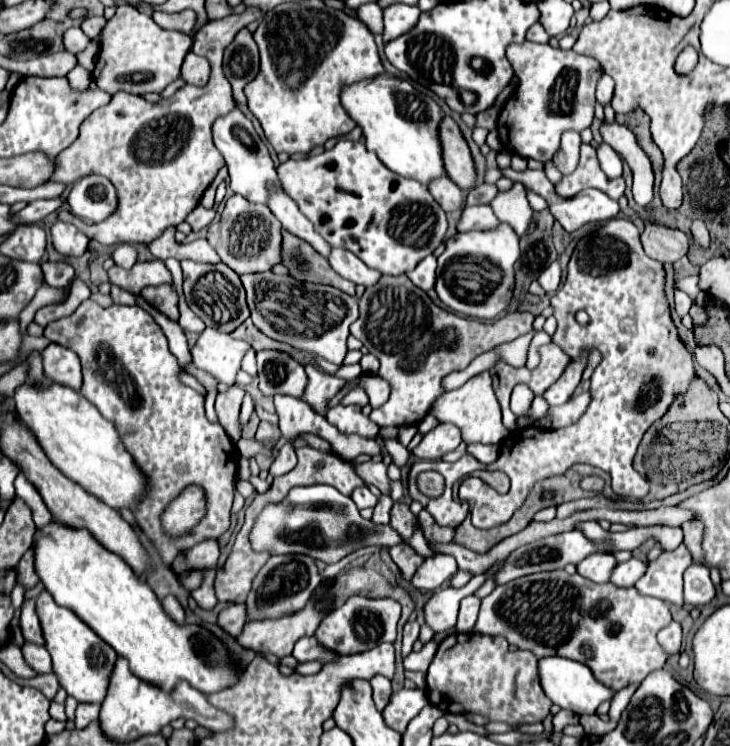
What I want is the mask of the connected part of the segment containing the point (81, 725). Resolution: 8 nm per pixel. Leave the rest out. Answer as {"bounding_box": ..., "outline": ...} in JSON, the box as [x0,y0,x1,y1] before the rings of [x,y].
{"bounding_box":[75,703,99,729],"outline":[[[81,703],[75,711],[75,725],[77,729],[85,729],[89,723],[99,719],[99,705],[97,703]]]}

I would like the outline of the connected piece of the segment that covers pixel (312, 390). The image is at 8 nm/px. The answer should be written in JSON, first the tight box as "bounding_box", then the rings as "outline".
{"bounding_box":[301,365,345,415],"outline":[[[305,365],[305,371],[307,371],[307,377],[309,377],[309,383],[307,383],[305,395],[301,399],[307,401],[317,413],[325,415],[327,403],[345,385],[345,379],[341,379],[337,375],[325,375],[319,369],[315,369],[313,365]]]}

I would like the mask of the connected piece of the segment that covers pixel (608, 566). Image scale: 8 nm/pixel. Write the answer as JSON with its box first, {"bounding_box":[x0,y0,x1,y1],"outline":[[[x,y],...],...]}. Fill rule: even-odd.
{"bounding_box":[577,553,617,583],"outline":[[[593,553],[577,563],[577,573],[595,583],[607,583],[615,565],[617,561],[611,553]]]}

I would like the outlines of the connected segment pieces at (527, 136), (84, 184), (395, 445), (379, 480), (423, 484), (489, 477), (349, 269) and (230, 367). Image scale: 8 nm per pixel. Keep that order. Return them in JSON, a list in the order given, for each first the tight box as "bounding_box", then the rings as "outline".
[{"bounding_box":[499,41,603,163],"outline":[[[531,41],[509,45],[507,55],[519,77],[519,87],[499,115],[499,137],[507,151],[547,163],[559,151],[565,131],[581,133],[591,127],[595,117],[595,89],[603,77],[603,67],[597,59],[579,55],[573,49],[563,51]]]},{"bounding_box":[67,175,117,223],"outline":[[[85,175],[73,183],[67,203],[75,217],[89,223],[99,223],[115,211],[117,195],[113,183],[107,177]]]},{"bounding_box":[383,439,411,467],"outline":[[[387,439],[387,441],[383,443],[383,447],[385,447],[385,451],[393,457],[393,463],[395,463],[397,467],[407,465],[411,453],[409,453],[409,449],[407,449],[405,445],[401,445],[397,439]]]},{"bounding_box":[355,461,391,495],"outline":[[[367,461],[367,463],[361,463],[361,465],[355,465],[355,469],[367,483],[375,485],[383,495],[389,495],[391,479],[387,477],[387,465],[385,463]]]},{"bounding_box":[417,471,443,497],"outline":[[[425,471],[425,473],[421,473],[417,477],[417,485],[425,495],[437,497],[443,491],[443,477],[439,473],[435,473],[435,471]]]},{"bounding_box":[473,471,509,493],"outline":[[[473,471],[479,479],[483,479],[487,485],[491,485],[497,493],[507,493],[509,491],[509,477],[501,471]]]},{"bounding_box":[329,249,381,287],"outline":[[[333,249],[329,255],[329,263],[341,277],[353,281],[355,285],[373,287],[381,279],[379,271],[367,267],[355,253],[345,249]]]},{"bounding_box":[191,327,251,385],"outline":[[[211,327],[201,333],[197,345],[191,349],[191,355],[199,369],[213,373],[221,383],[235,385],[241,361],[249,349],[251,345],[247,341],[237,341],[229,333]]]}]

